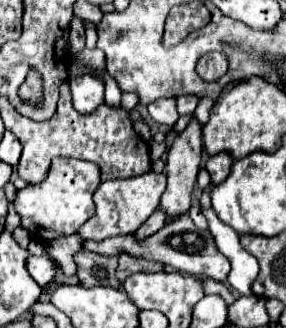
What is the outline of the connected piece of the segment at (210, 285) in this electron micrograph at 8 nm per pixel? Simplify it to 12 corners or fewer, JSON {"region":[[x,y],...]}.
{"region":[[198,277],[206,293],[218,293],[226,297],[228,305],[234,303],[230,295],[222,283],[216,283],[214,279]]}

